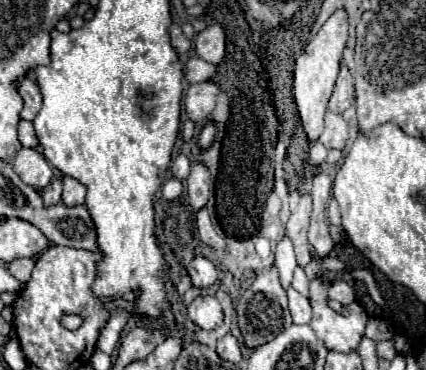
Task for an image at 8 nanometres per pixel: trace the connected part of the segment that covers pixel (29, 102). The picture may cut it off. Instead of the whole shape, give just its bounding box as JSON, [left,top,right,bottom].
[18,76,42,120]

